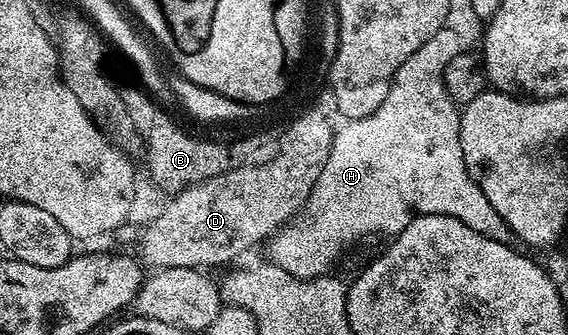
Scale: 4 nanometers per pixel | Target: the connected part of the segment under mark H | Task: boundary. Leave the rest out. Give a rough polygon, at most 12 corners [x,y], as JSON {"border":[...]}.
{"border":[[445,25],[335,131],[267,245],[298,279],[370,235],[457,217],[516,246],[461,153]]}

